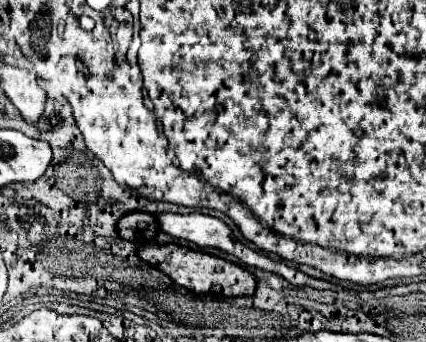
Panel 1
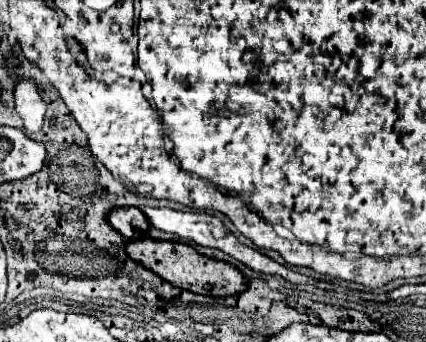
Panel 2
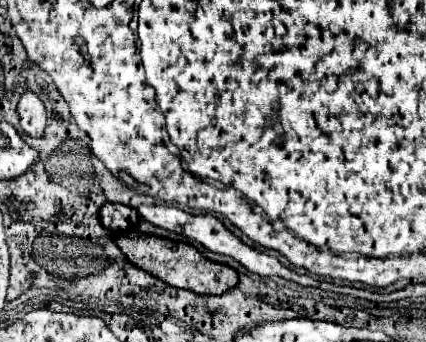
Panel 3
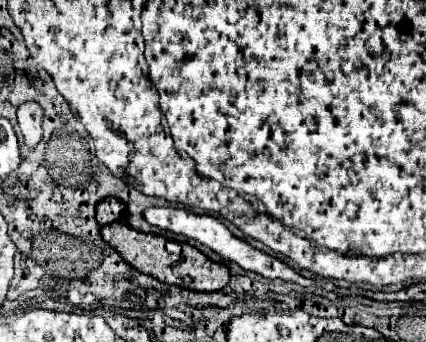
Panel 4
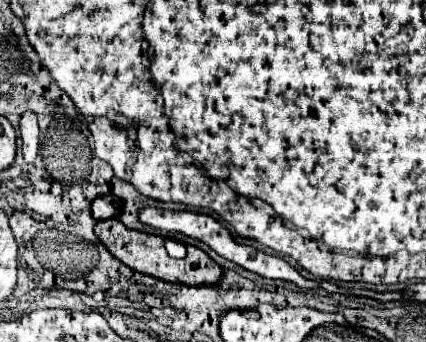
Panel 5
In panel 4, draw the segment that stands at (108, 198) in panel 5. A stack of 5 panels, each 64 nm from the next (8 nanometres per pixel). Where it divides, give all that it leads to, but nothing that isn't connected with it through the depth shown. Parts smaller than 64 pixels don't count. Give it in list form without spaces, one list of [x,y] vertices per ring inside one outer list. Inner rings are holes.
[[[104,198],[100,200],[100,204],[96,206],[96,220],[100,226],[104,224],[112,224],[114,220],[122,220],[126,212],[126,206],[118,200],[118,198]]]

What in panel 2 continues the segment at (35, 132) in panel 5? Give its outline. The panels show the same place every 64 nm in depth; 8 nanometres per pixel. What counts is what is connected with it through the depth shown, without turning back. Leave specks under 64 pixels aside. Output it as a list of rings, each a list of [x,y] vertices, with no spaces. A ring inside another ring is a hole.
[[[24,78],[16,82],[16,108],[18,114],[24,122],[24,130],[28,132],[40,132],[42,124],[44,124],[44,112],[46,112],[46,104],[38,94],[38,86],[34,80]]]

